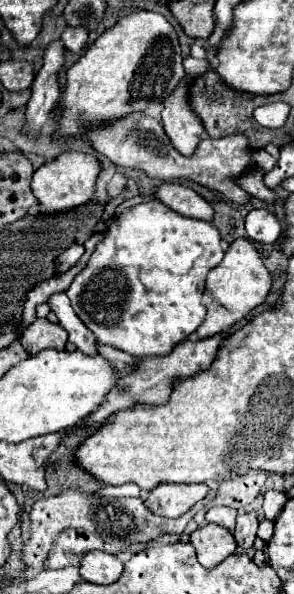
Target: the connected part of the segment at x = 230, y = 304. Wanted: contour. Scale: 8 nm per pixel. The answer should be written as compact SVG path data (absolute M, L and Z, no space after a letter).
M236 239L226 257L222 259L222 265L218 269L212 269L206 281L206 293L204 293L204 303L206 303L206 319L196 331L200 339L208 339L214 335L220 335L224 331L230 331L236 323L246 319L258 305L262 305L272 289L272 275L264 267L260 251L254 247L252 241L248 239Z

